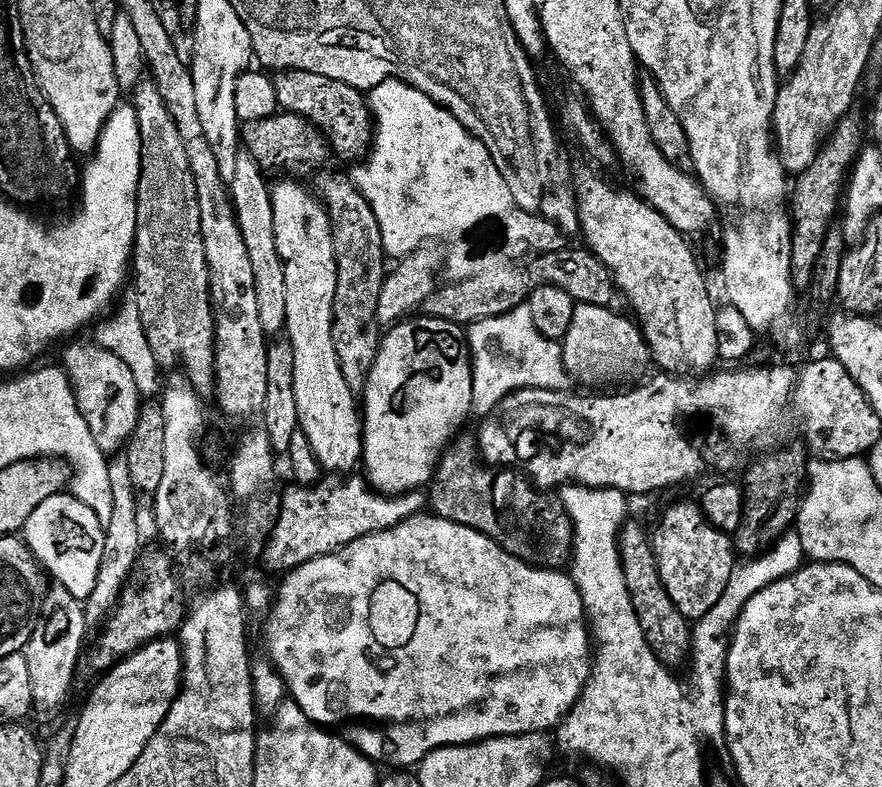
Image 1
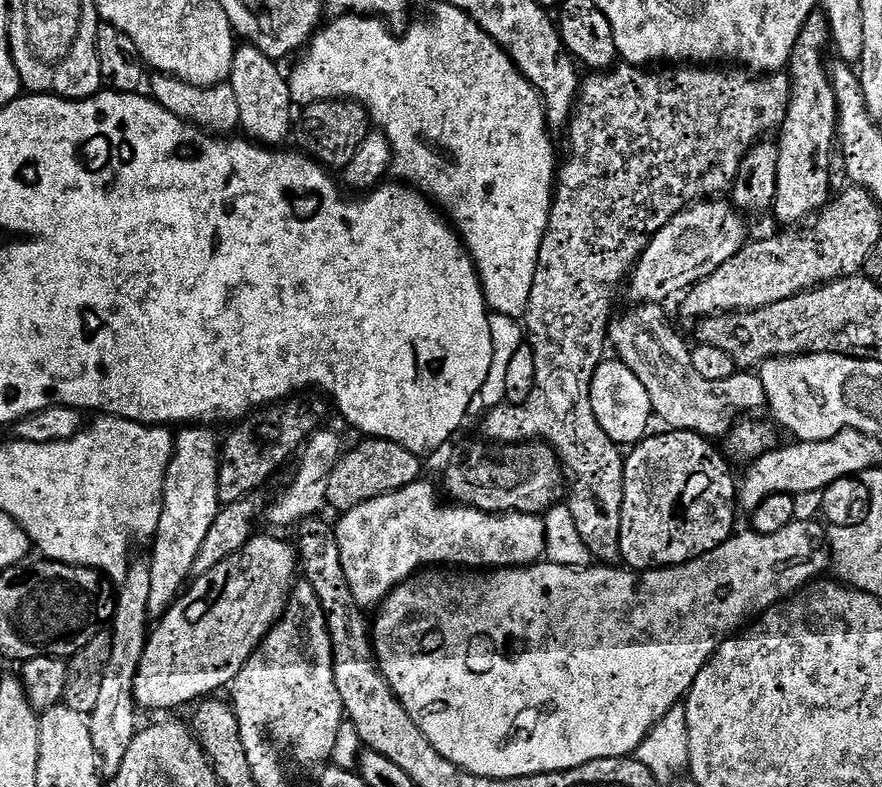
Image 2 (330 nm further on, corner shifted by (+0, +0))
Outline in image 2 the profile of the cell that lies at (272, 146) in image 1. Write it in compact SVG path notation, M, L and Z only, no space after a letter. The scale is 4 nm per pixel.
M320 100L317 104L307 105L299 113L298 119L294 124L294 140L296 136L295 147L303 155L311 156L317 164L325 169L343 170L346 162L354 158L354 153L358 146L366 138L370 131L370 117L367 110L355 100Z

